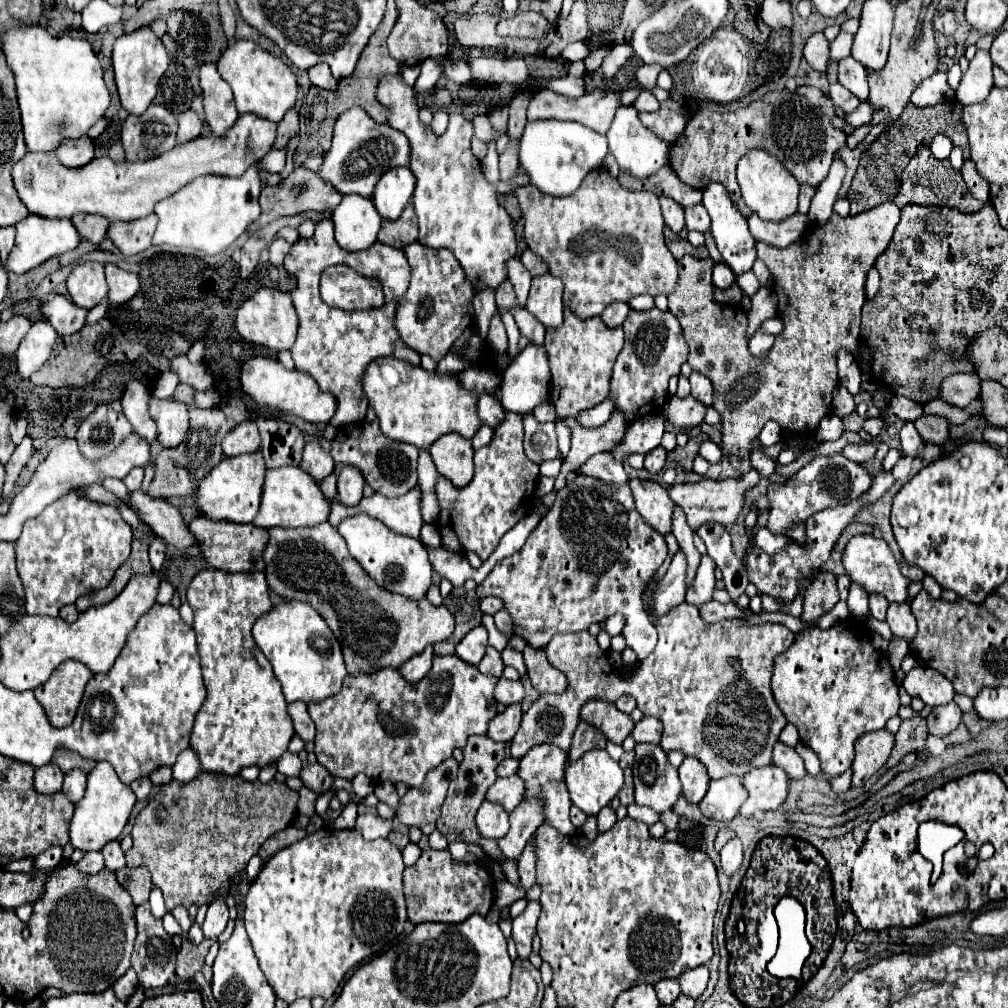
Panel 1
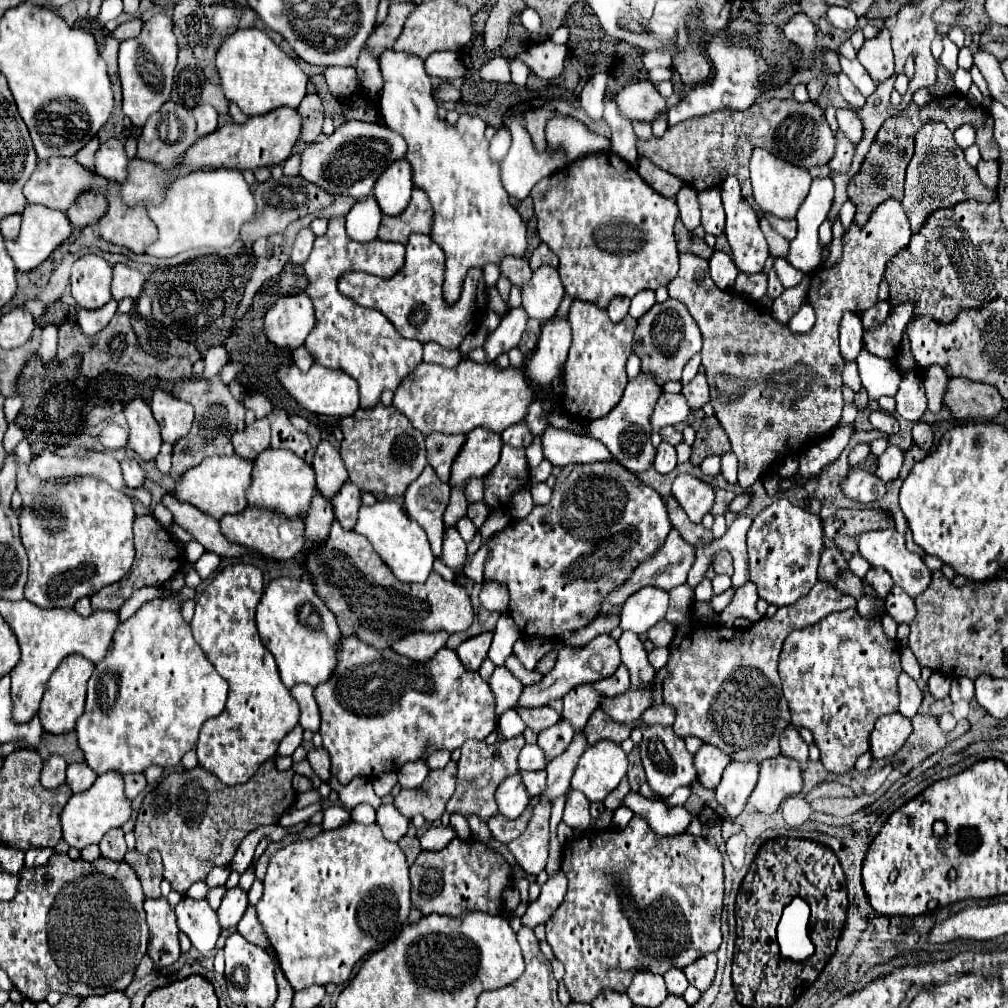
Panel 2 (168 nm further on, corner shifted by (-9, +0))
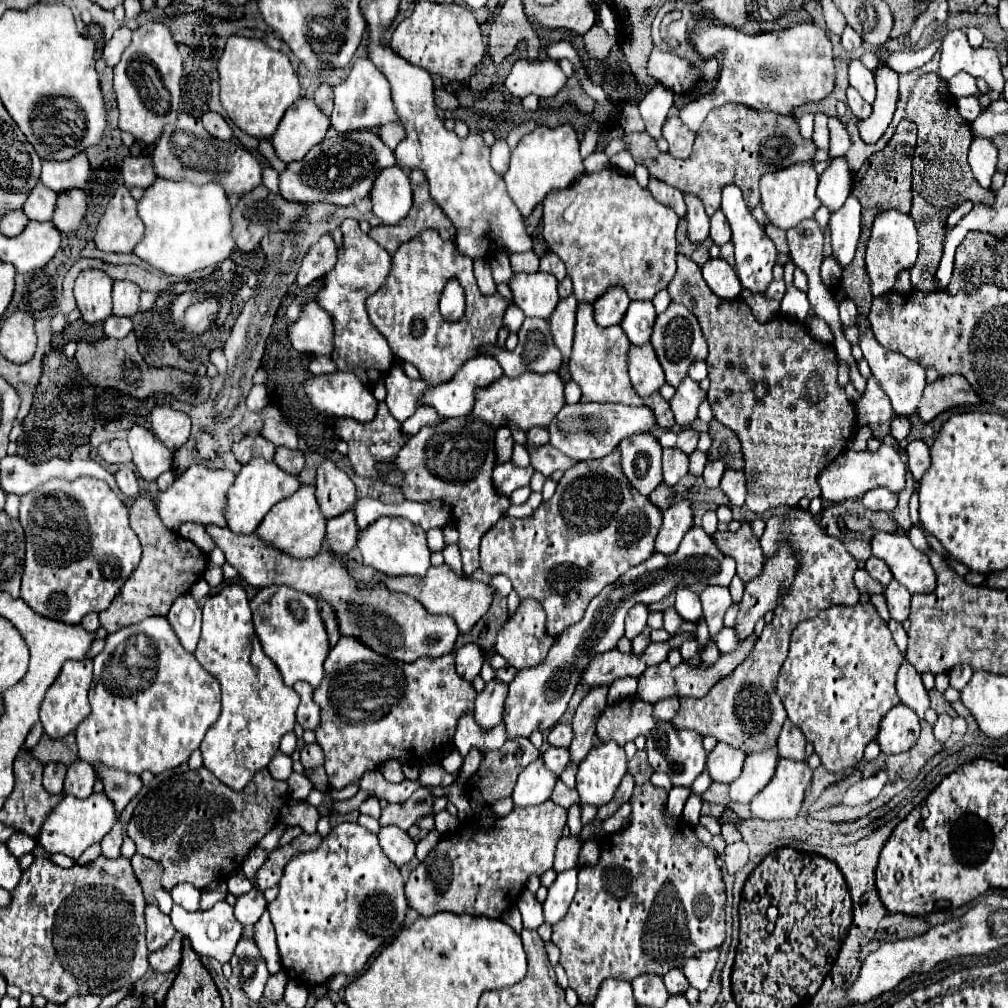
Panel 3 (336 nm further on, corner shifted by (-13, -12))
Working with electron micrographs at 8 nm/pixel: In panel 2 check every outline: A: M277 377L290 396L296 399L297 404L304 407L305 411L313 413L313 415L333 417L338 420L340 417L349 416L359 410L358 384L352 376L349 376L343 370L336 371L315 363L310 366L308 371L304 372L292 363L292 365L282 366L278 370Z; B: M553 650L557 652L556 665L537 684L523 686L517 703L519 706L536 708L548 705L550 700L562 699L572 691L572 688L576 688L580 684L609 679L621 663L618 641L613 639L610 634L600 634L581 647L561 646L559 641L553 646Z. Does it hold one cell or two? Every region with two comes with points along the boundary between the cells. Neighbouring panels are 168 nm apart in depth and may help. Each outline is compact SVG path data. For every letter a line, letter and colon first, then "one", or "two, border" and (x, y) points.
A: one
B: one

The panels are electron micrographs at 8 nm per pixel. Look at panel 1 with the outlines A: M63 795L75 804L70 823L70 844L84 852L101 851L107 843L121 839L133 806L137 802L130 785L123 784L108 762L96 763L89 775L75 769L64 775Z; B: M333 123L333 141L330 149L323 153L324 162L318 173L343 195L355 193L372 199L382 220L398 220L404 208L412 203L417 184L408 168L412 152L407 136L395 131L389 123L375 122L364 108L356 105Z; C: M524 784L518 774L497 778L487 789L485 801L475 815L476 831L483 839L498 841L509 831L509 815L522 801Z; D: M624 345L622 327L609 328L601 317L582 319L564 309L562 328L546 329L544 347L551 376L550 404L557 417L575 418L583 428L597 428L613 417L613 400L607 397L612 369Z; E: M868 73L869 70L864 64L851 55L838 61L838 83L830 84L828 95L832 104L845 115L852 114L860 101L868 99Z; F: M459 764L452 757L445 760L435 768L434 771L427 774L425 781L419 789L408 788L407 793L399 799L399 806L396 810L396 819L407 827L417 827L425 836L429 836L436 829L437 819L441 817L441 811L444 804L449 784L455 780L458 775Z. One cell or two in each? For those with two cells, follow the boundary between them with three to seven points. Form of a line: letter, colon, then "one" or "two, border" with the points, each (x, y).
A: two, border (88, 775), (86, 777), (85, 793), (76, 805)
B: two, border (407, 167), (405, 165), (391, 167), (374, 185), (372, 198)
C: two, border (485, 801), (496, 803), (504, 811), (508, 812)
D: two, border (606, 396), (593, 407), (582, 410), (575, 418)
E: two, border (838, 83), (840, 82), (846, 87), (859, 101)
F: one

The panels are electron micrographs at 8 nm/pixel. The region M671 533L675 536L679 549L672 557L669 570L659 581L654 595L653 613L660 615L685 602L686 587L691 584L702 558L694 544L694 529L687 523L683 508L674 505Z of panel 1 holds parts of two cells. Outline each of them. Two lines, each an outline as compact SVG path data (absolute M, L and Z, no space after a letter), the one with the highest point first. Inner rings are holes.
M674 505L671 533L675 536L679 547L682 547L683 552L686 553L689 565L686 585L691 584L702 556L694 544L694 534L696 532L694 532L694 529L691 529L690 523L687 523L686 514L680 506Z
M680 547L672 558L669 570L659 581L657 592L654 595L653 613L656 615L667 613L671 608L685 602L686 576L689 567L687 556Z

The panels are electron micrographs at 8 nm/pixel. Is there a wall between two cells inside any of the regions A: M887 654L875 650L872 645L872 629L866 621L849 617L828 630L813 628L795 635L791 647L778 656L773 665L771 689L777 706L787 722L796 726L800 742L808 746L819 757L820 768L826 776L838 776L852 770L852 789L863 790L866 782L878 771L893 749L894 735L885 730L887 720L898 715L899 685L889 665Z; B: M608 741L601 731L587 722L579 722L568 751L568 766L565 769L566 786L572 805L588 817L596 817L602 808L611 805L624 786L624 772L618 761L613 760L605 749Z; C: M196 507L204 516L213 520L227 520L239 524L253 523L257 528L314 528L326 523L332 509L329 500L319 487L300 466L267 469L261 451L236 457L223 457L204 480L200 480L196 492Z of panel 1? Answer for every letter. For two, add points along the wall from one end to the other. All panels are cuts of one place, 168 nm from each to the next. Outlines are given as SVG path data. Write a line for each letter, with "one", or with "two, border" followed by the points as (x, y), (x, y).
A: two, border (883, 727), (875, 731), (868, 731), (853, 744), (853, 757), (850, 768)
B: two, border (603, 749), (597, 748), (585, 751), (574, 762), (568, 764)
C: two, border (268, 469), (264, 476), (258, 514), (252, 520), (253, 522)

